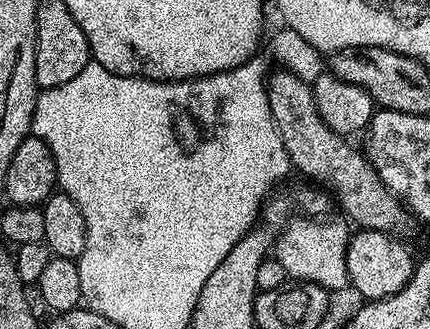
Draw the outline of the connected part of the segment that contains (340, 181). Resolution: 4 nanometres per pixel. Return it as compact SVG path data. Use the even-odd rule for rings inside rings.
M275 69L275 72L266 76L267 100L269 101L269 113L273 113L273 121L277 125L277 133L281 133L281 145L285 145L285 153L289 157L292 168L296 172L300 171L309 179L316 179L316 184L326 185L330 194L339 202L339 207L348 215L356 228L365 231L386 231L396 237L406 236L406 231L413 224L411 213L396 199L393 193L381 180L379 174L373 169L373 165L367 160L366 154L355 147L350 147L348 140L339 135L336 131L331 131L329 125L321 117L315 101L315 92L312 84L301 81L290 69Z

